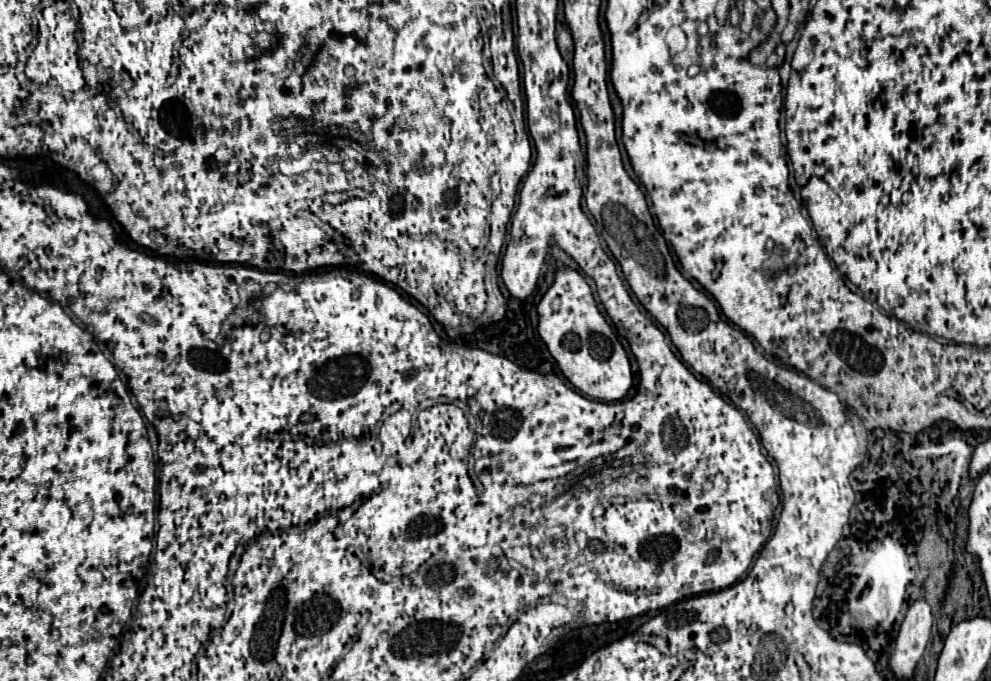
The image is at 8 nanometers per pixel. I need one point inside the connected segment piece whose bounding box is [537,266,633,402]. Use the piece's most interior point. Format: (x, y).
(586, 348)

